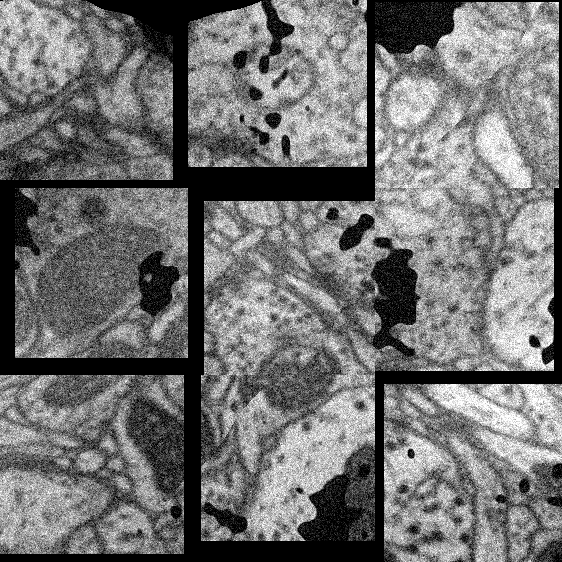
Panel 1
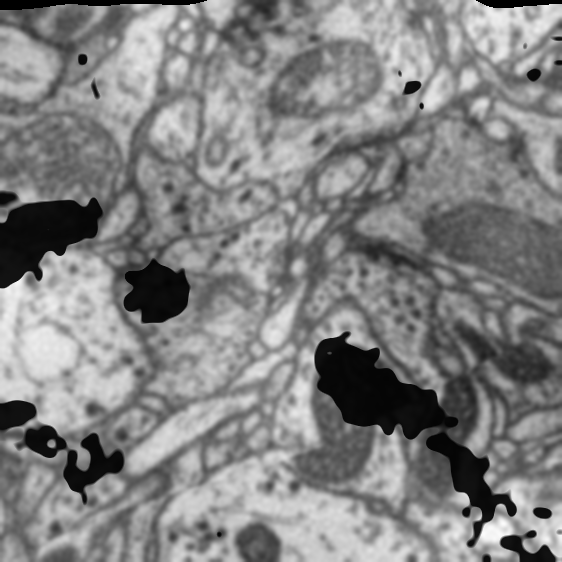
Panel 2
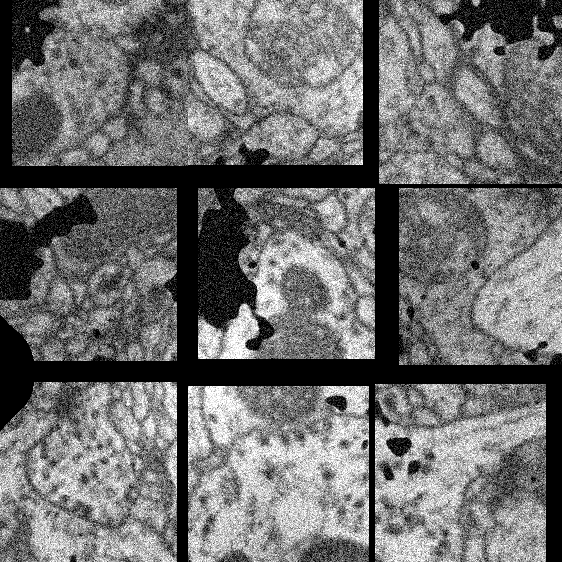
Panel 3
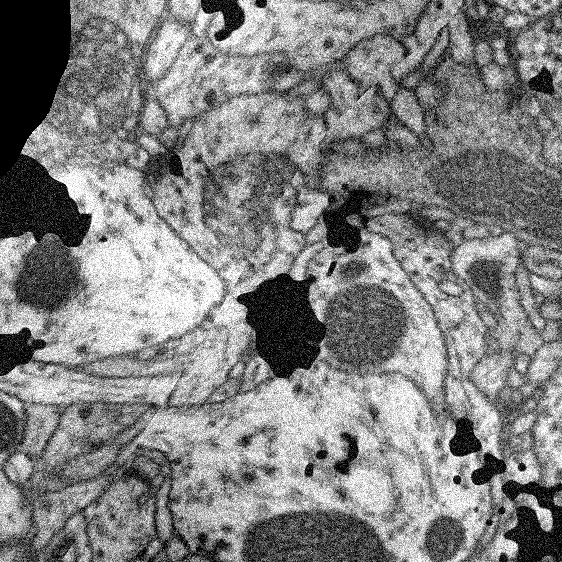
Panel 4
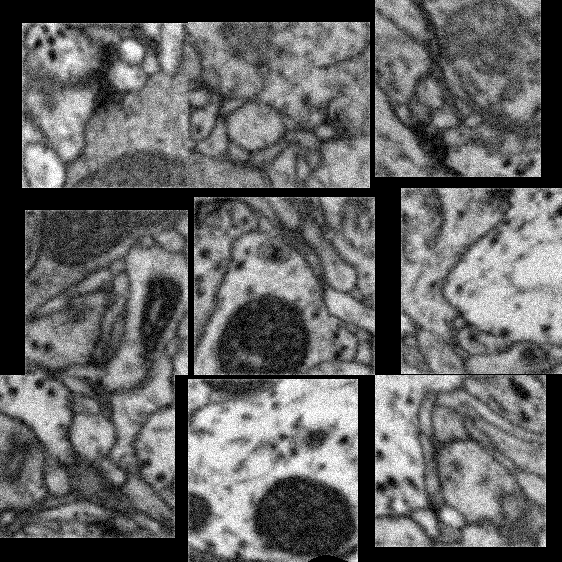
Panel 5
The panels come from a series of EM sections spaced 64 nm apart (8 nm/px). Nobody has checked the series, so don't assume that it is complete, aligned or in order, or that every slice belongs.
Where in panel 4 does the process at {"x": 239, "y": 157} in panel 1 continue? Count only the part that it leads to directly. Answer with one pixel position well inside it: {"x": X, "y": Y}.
{"x": 384, "y": 62}

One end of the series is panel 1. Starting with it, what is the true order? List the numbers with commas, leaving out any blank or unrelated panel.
1, 2, 5, 4, 3

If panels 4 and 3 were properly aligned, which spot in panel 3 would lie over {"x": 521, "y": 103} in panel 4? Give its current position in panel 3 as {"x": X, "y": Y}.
{"x": 121, "y": 121}

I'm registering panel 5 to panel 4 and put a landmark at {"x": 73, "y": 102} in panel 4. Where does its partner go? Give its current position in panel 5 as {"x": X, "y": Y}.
{"x": 534, "y": 90}

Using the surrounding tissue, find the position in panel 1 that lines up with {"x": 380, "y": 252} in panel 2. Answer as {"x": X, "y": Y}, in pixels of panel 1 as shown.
{"x": 230, "y": 286}

